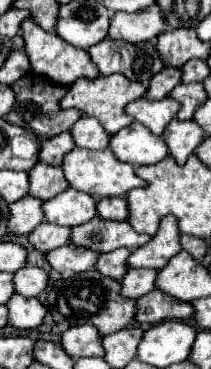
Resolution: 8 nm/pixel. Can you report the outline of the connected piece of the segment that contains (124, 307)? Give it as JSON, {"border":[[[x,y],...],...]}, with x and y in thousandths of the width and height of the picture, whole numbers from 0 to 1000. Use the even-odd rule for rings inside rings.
{"border":[[[460,729],[251,762],[242,789],[213,794],[213,827],[232,832],[261,875],[318,875],[318,886],[431,875],[469,892],[479,908],[592,892],[621,881],[649,843],[649,816],[573,799],[573,767],[555,756],[479,745]]]}

